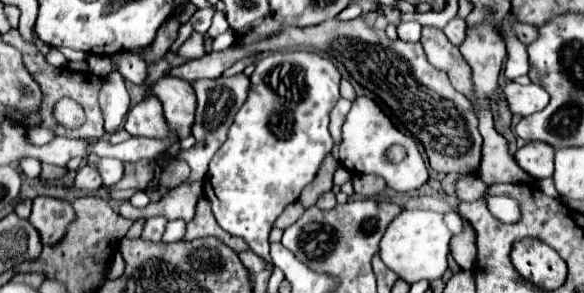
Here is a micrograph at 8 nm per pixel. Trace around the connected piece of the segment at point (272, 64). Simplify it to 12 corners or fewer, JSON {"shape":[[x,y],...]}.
{"shape":[[266,53],[210,161],[222,229],[272,223],[332,151],[340,73]]}

